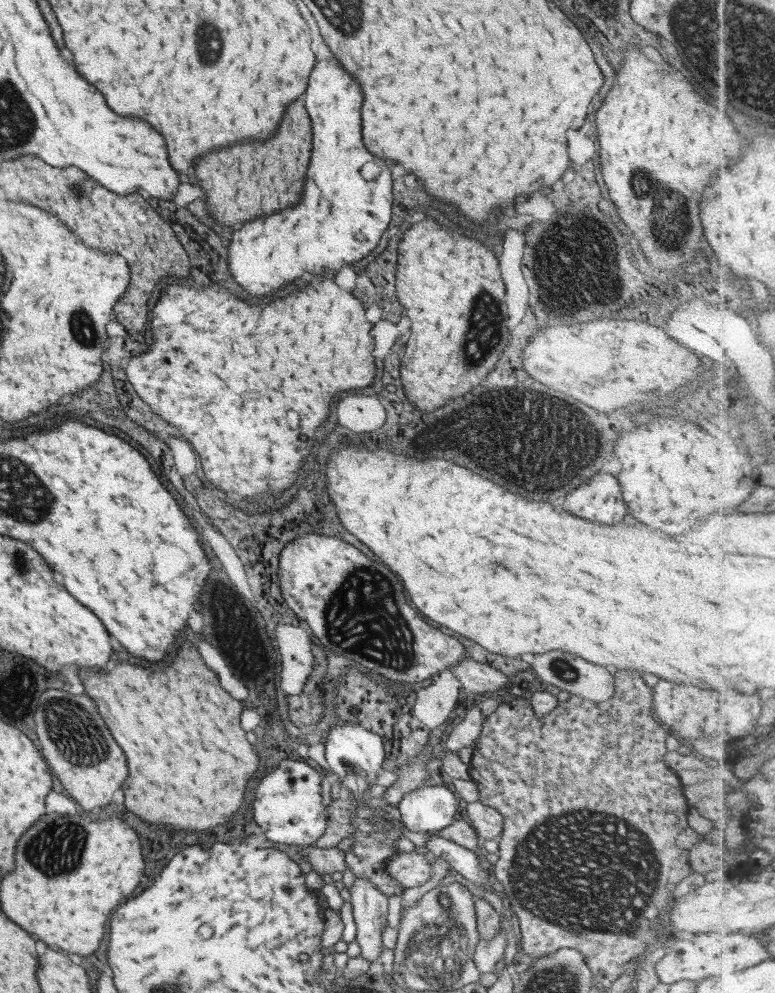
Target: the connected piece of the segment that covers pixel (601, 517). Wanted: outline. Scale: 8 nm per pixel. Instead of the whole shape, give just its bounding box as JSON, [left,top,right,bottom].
[563,473,627,524]

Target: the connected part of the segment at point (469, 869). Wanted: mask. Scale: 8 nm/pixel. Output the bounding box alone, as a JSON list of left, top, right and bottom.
[425,834,492,887]

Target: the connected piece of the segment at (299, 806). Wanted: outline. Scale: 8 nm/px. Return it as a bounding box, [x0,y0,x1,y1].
[251,760,327,845]

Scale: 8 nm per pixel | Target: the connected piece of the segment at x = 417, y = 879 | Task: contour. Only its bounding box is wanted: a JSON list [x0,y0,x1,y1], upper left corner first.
[384,852,431,888]

